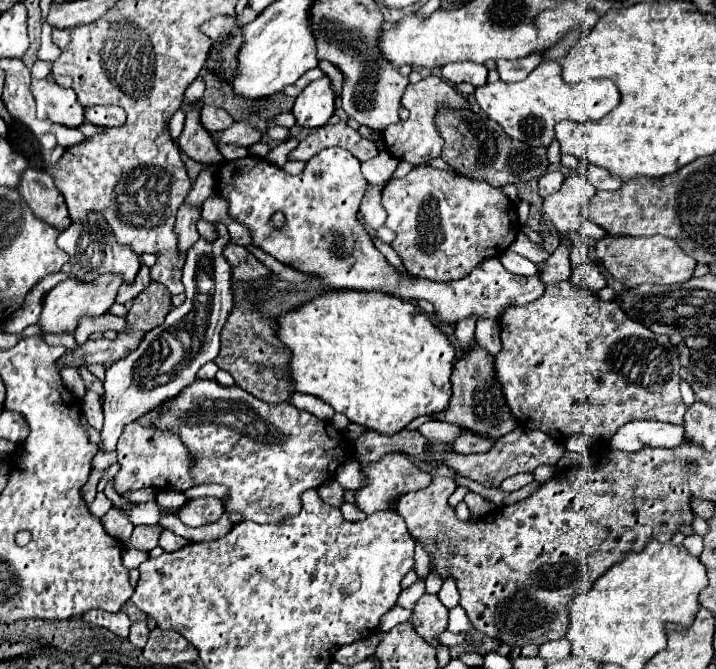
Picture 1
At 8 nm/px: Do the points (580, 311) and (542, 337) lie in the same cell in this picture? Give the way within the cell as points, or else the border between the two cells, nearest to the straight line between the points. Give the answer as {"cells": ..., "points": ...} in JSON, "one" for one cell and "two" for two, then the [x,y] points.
{"cells":"one","points":[[572,331],[548,333]]}

